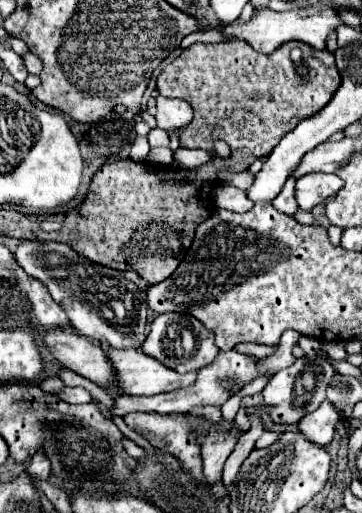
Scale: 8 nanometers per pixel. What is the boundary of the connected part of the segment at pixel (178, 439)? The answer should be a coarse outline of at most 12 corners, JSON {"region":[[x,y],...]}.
{"region":[[130,412],[124,422],[154,448],[176,456],[194,480],[200,446],[180,418]]}

